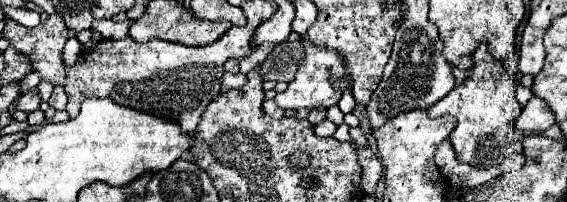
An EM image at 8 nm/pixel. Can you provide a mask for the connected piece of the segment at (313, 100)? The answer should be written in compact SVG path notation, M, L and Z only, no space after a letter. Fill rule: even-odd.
M301 36L301 44L305 48L305 58L299 62L297 74L293 82L289 82L289 88L283 94L275 96L275 102L283 110L299 110L299 108L329 108L335 106L343 92L351 88L353 78L345 66L343 56L333 48L321 48L309 42L307 36Z

